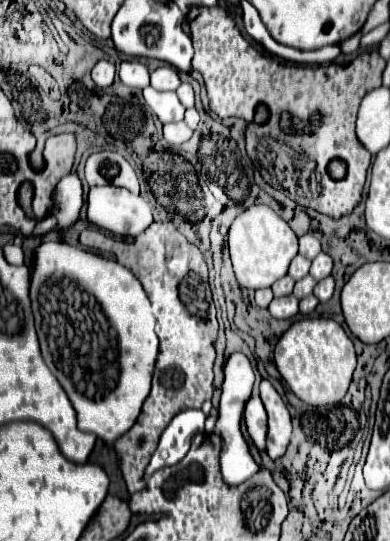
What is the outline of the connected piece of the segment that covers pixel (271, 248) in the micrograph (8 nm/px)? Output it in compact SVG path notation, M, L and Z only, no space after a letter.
M253 205L237 215L231 223L227 247L239 285L247 289L263 289L287 275L289 263L297 255L297 235L271 207Z

